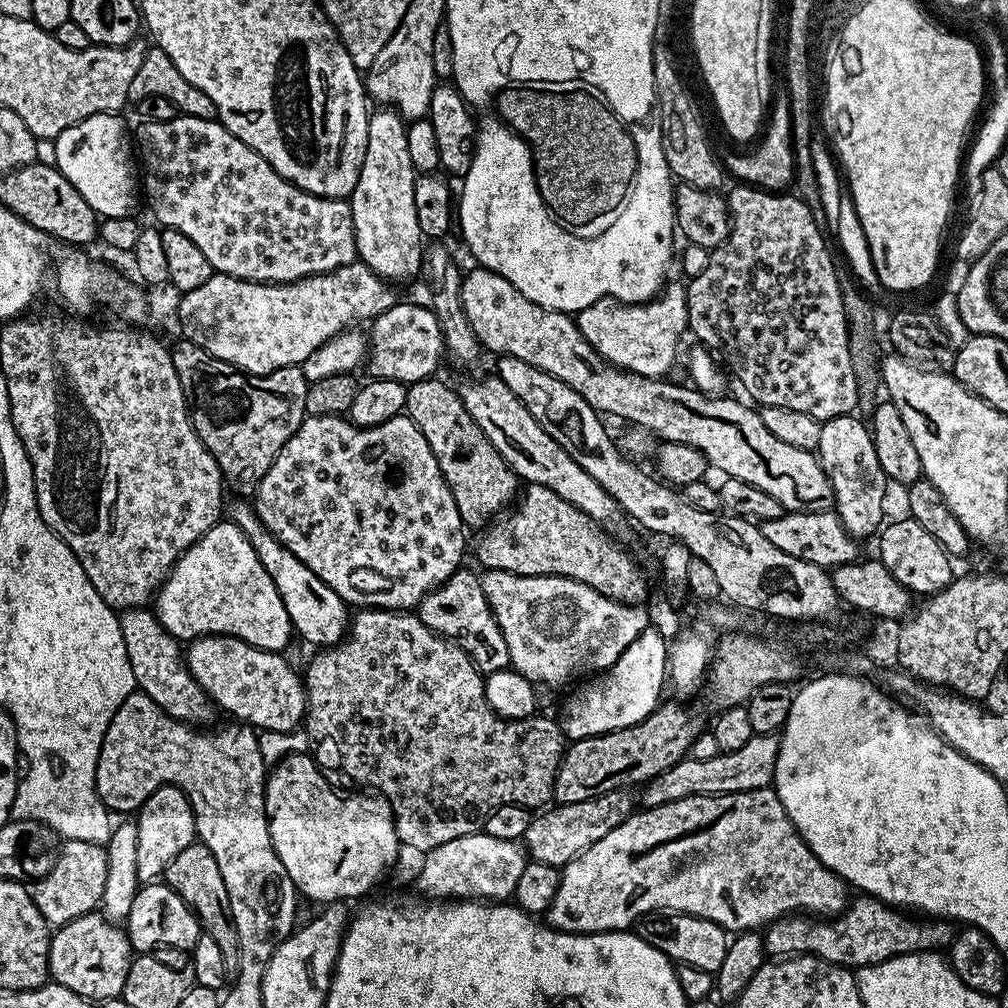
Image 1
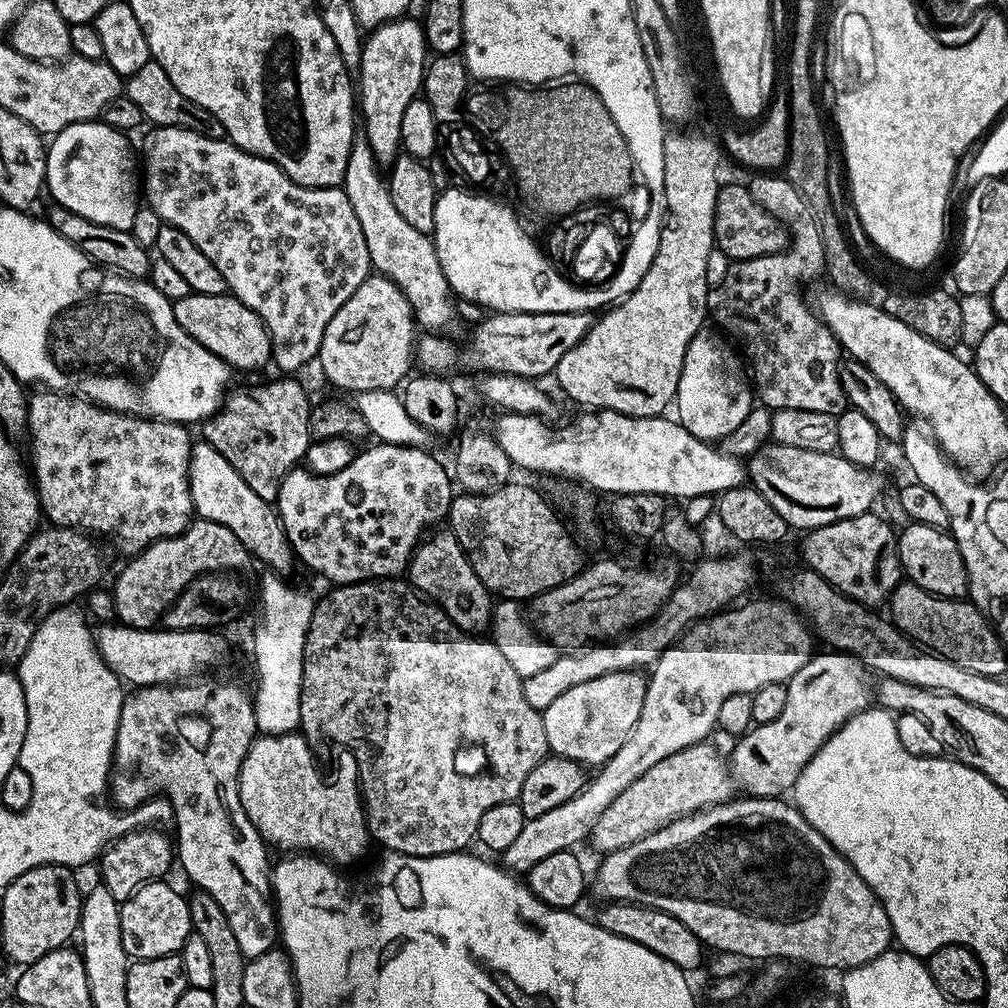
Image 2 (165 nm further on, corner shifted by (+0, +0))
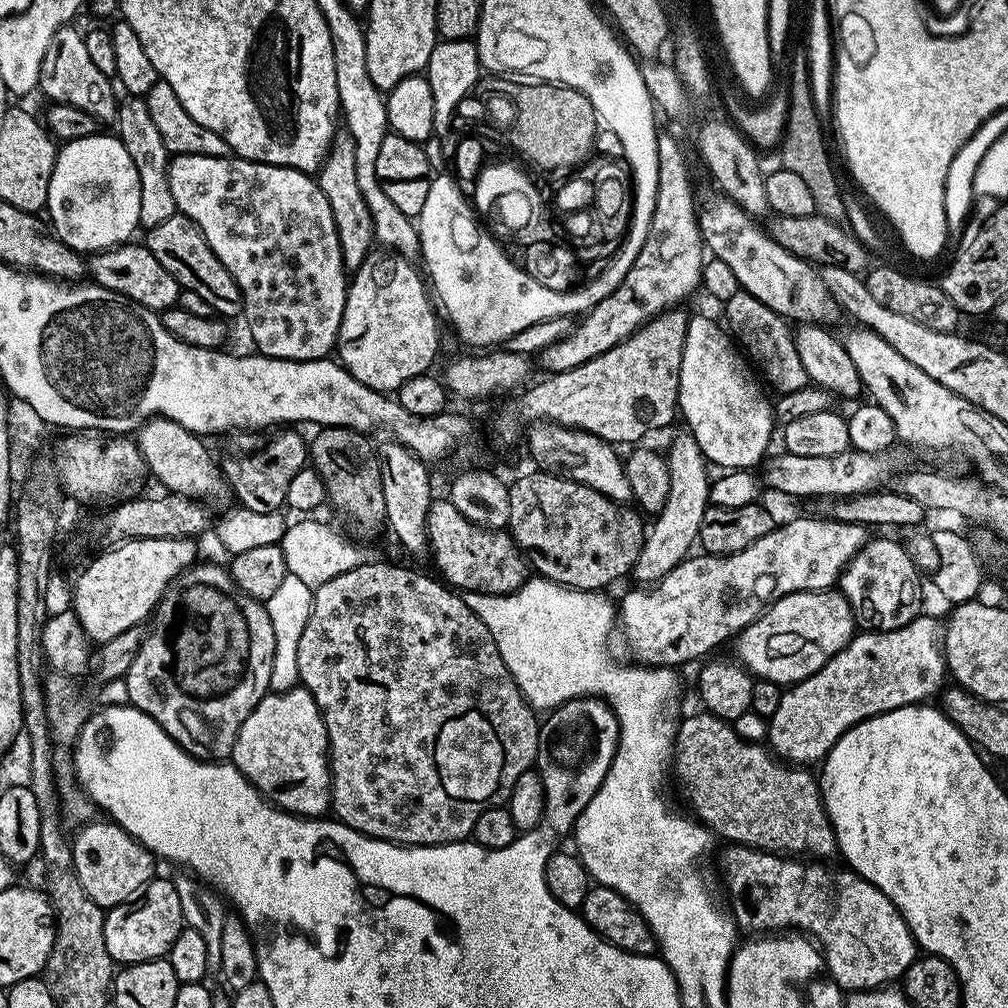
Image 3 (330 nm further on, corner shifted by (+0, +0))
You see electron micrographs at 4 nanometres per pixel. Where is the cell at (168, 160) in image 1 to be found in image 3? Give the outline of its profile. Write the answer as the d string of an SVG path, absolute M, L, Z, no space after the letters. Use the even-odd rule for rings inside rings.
M235 154L173 155L168 161L168 177L177 213L195 222L218 262L238 282L244 299L243 314L249 319L256 352L283 360L325 359L336 347L350 276L344 266L338 226L319 183L296 168L241 160Z

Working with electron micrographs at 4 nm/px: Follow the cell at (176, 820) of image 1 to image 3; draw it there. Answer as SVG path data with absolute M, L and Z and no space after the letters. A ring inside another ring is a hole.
M96 818L79 825L76 837L71 837L73 866L83 890L102 909L126 904L157 875L156 864L151 852L143 848L122 826L113 824L111 819Z

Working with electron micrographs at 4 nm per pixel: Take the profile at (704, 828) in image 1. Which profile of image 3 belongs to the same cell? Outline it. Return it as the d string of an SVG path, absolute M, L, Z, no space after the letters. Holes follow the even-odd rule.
M737 843L725 848L728 849L720 856L720 872L724 875L724 888L728 891L729 905L727 904L727 907L730 909L732 919L736 921L743 931L745 928L748 934L780 934L785 930L795 930L797 933L807 934L809 937L814 938L815 943L819 945L824 953L824 967L827 975L831 976L833 982L845 993L870 992L874 988L883 988L891 985L893 982L899 981L906 969L916 961L918 945L912 937L912 931L906 926L902 914L896 909L894 902L890 902L890 898L886 898L886 894L882 894L882 890L878 890L878 886L874 886L870 881L864 880L858 873L844 866L827 868L824 865L827 863L824 862L809 862L804 858L793 858L791 855L779 852L765 852L762 848L749 848Z

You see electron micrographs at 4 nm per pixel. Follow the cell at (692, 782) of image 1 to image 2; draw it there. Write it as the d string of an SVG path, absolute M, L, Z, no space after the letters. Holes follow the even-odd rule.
M824 650L824 653L814 654L798 670L798 674L791 676L786 682L786 707L782 714L774 718L774 722L758 724L748 729L743 736L737 739L730 757L730 771L737 789L745 788L748 796L767 796L780 798L791 793L795 789L802 770L818 754L818 750L833 736L838 729L860 712L868 711L874 700L873 673L867 664L856 656L850 656L846 652Z

